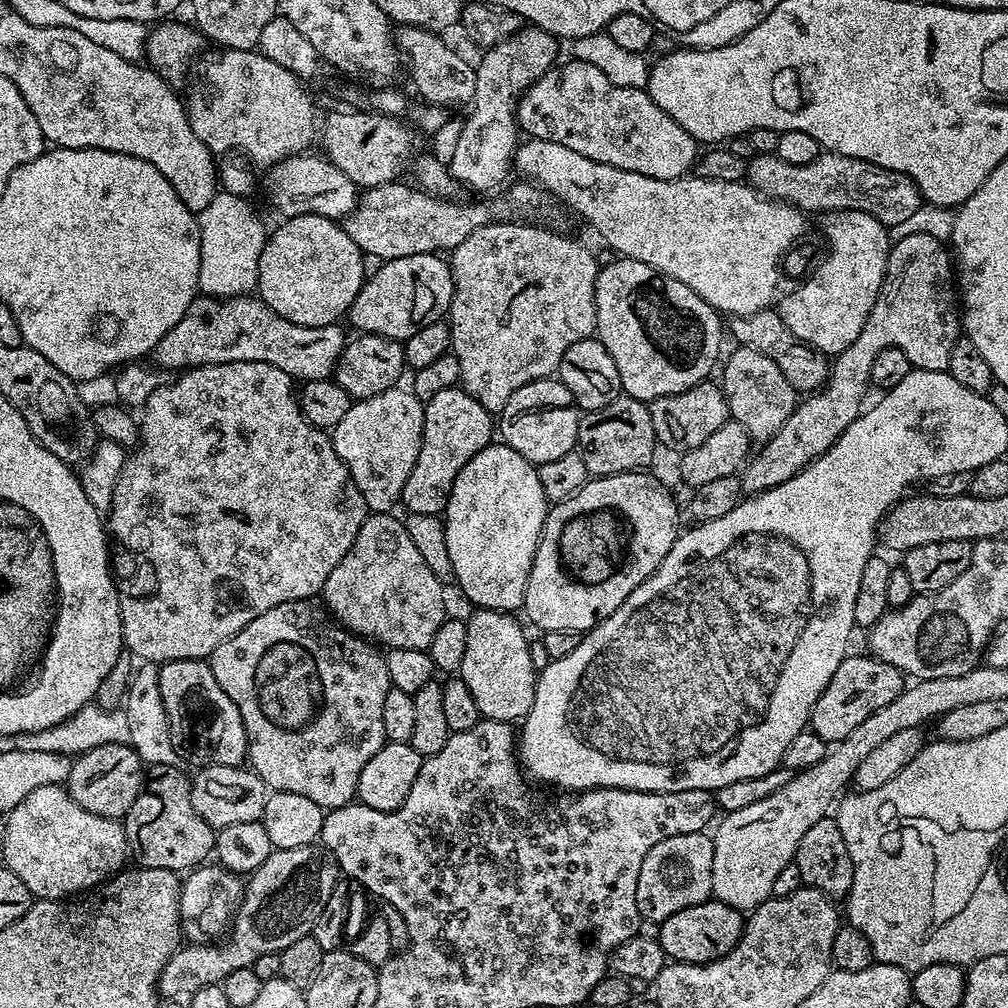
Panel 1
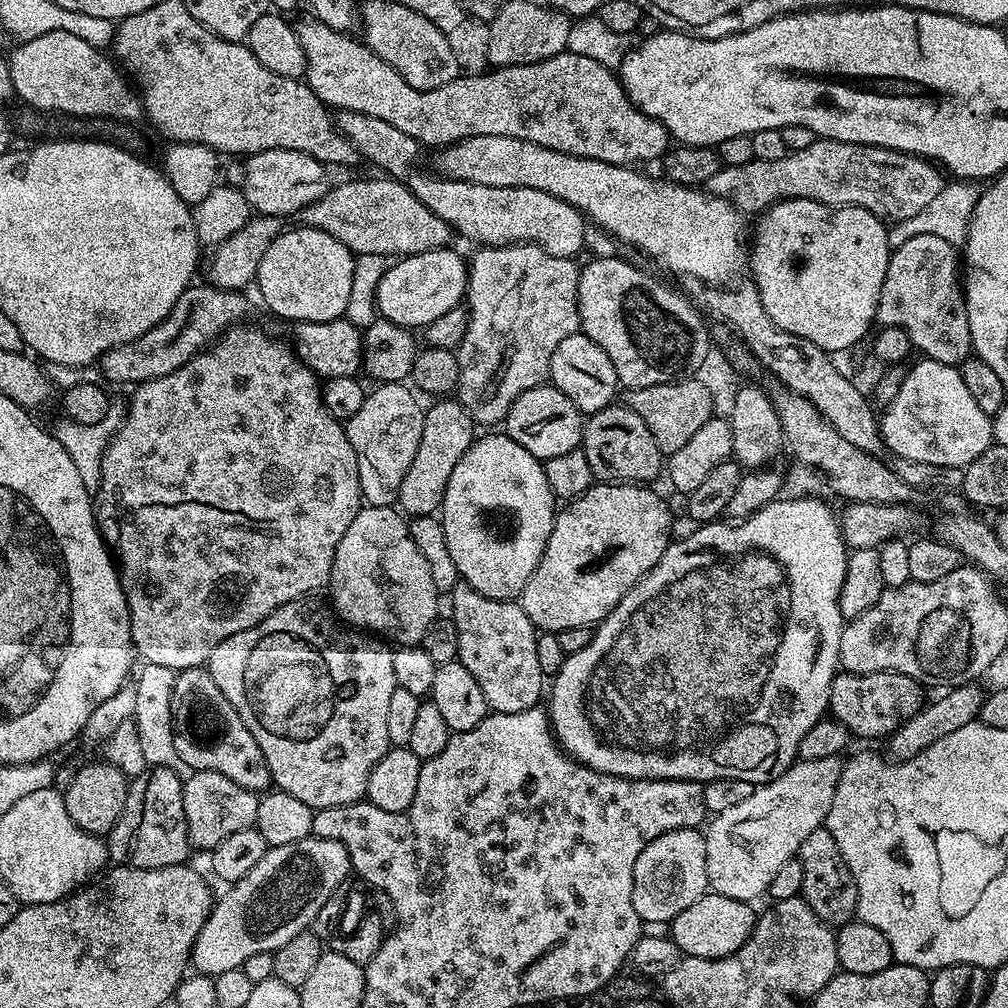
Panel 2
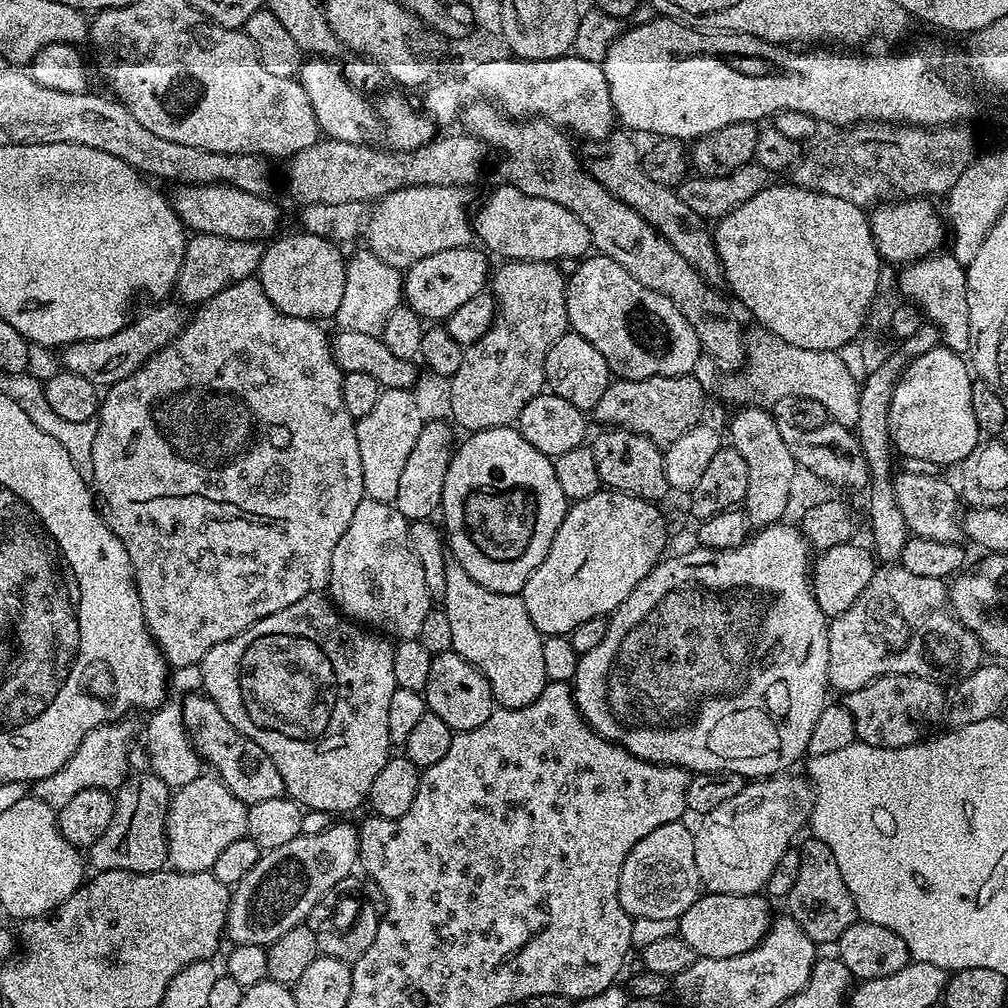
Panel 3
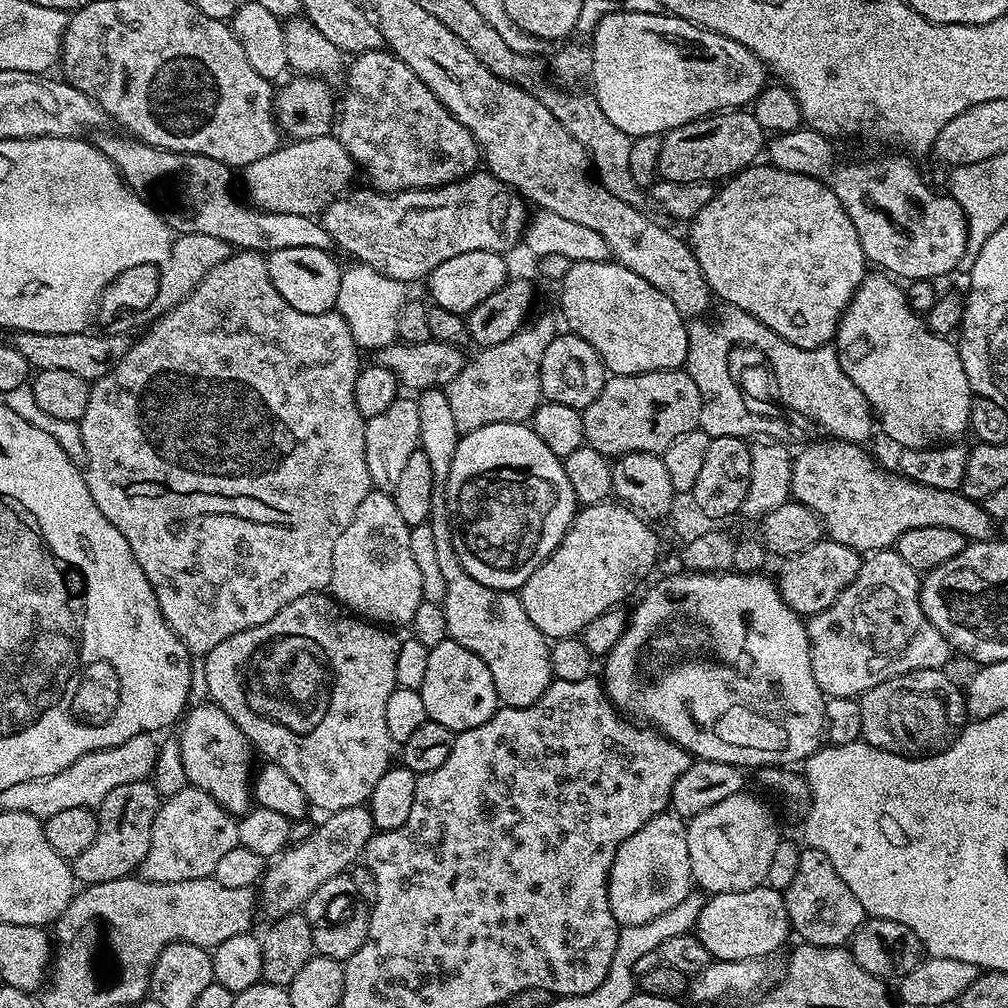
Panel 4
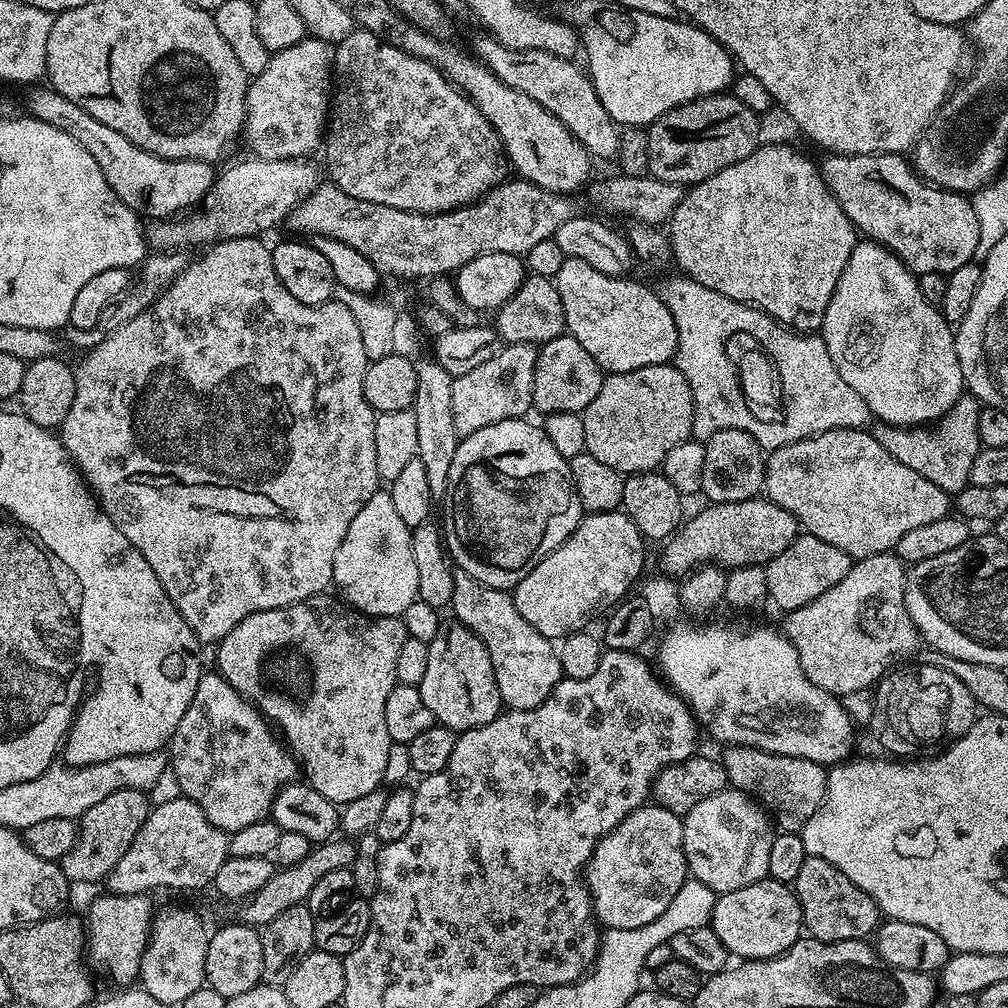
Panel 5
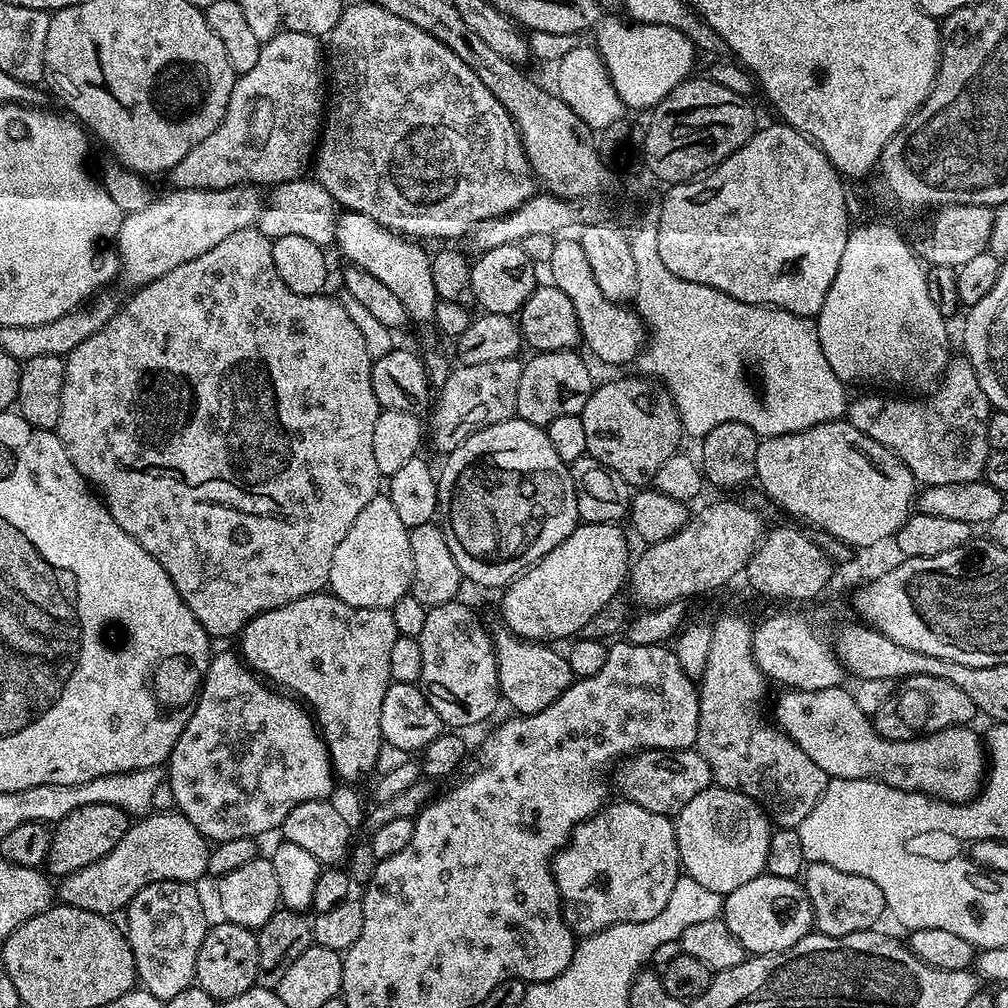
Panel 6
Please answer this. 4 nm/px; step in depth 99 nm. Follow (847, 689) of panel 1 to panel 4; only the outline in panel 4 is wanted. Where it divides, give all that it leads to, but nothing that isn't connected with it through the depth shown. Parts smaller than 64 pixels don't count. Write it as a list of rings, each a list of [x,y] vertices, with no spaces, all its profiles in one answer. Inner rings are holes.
[[[923,668],[906,674],[898,674],[886,682],[878,682],[878,686],[862,693],[858,701],[862,714],[860,735],[864,741],[878,750],[886,750],[899,756],[913,758],[945,752],[960,737],[960,731],[964,729],[965,723],[969,719],[961,685],[956,685],[947,676],[948,674],[947,671],[939,668]]]

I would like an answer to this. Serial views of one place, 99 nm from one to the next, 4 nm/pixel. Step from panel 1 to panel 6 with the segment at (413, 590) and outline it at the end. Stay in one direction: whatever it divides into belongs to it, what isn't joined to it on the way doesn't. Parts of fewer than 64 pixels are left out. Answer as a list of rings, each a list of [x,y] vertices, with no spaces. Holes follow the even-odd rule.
[[[378,494],[366,506],[362,506],[358,518],[350,525],[350,531],[334,558],[330,558],[330,574],[327,587],[331,595],[355,608],[392,609],[412,587],[414,558],[410,558],[409,528],[394,511],[394,502],[386,494]]]

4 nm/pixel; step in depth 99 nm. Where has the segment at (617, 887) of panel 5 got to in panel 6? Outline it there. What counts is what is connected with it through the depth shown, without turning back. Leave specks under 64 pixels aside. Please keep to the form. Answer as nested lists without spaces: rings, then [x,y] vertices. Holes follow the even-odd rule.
[[[621,799],[620,804],[609,802],[596,812],[588,820],[583,820],[572,832],[568,843],[560,849],[552,858],[552,873],[556,876],[556,885],[560,891],[560,903],[564,909],[564,921],[572,927],[577,937],[593,936],[602,930],[606,930],[615,924],[622,922],[646,922],[654,918],[670,902],[670,894],[674,894],[674,882],[682,875],[680,855],[678,854],[678,842],[676,841],[676,826],[669,817],[662,814],[654,814],[650,810],[642,810],[642,806],[633,804],[630,800]]]

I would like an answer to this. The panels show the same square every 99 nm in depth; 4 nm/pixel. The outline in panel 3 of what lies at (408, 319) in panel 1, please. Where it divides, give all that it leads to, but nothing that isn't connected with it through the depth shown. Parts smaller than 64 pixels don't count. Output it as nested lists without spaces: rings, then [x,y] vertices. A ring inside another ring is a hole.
[[[469,246],[441,250],[438,254],[430,254],[430,258],[414,262],[404,272],[403,303],[414,309],[425,321],[447,321],[448,316],[458,310],[458,306],[474,298],[474,294],[485,291],[490,280],[488,260],[490,261],[490,256],[487,251]]]

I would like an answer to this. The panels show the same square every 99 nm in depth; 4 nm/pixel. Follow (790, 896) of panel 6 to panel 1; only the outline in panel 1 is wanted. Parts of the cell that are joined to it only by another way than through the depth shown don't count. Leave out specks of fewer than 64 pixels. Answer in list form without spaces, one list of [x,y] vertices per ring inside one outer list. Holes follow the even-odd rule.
[[[709,898],[698,906],[686,906],[686,910],[678,910],[678,914],[670,914],[670,918],[659,921],[658,939],[669,961],[682,964],[709,964],[734,950],[734,946],[742,938],[745,923],[745,913],[739,908]]]

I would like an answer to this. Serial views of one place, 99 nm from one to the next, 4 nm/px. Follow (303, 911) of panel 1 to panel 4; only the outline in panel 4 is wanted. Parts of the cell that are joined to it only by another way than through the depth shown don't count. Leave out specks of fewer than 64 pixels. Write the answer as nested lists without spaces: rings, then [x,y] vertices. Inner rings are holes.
[[[363,804],[350,806],[346,810],[327,813],[323,819],[321,824],[317,823],[313,827],[310,838],[285,848],[267,865],[258,885],[258,908],[263,915],[264,912],[268,915],[269,921],[281,920],[283,916],[288,916],[292,912],[300,912],[306,898],[310,898],[310,894],[314,894],[314,890],[318,890],[318,886],[322,886],[322,882],[326,882],[326,878],[345,875],[363,857],[364,847],[370,842],[374,831],[371,808]]]

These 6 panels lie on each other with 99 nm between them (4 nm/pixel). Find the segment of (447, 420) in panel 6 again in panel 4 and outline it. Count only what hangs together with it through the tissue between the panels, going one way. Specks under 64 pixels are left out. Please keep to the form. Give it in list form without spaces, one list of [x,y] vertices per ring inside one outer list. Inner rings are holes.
[[[555,315],[538,316],[506,338],[506,342],[480,348],[473,360],[472,357],[465,359],[458,378],[446,385],[450,410],[454,413],[454,426],[458,426],[462,434],[491,424],[522,424],[531,421],[536,408],[542,403],[542,354],[546,354],[546,346],[550,346],[558,334]]]

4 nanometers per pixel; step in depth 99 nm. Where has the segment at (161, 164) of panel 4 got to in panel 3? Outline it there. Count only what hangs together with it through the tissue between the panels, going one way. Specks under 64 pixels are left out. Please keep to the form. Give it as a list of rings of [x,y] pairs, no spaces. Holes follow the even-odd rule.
[[[181,183],[177,188],[180,189],[176,193],[171,193],[170,203],[185,229],[193,233],[218,234],[231,240],[268,242],[281,231],[280,208],[268,196],[246,194],[246,190],[238,190],[229,184]]]

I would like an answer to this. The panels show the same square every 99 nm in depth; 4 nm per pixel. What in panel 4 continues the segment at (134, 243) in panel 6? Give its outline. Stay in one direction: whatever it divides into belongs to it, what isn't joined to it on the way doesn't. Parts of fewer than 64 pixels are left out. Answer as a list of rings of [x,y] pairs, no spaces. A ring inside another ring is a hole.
[[[329,134],[309,140],[281,143],[266,158],[250,162],[242,169],[244,188],[248,191],[247,203],[253,208],[274,214],[302,214],[319,217],[330,202],[345,195],[353,187],[352,179],[358,176],[356,163],[350,158],[346,146]]]

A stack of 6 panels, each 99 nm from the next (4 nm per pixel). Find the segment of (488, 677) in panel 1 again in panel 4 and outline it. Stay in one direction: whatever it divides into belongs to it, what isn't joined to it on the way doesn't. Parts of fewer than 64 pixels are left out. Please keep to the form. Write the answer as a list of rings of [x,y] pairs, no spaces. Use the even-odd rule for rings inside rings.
[[[443,387],[423,389],[416,405],[419,451],[426,454],[430,462],[430,474],[434,474],[434,494],[430,498],[428,525],[434,533],[436,561],[442,578],[446,578],[446,598],[442,607],[446,614],[448,635],[451,640],[466,646],[466,650],[478,654],[478,658],[486,662],[486,670],[490,670],[490,678],[494,678],[497,701],[503,707],[525,708],[538,702],[538,698],[542,698],[542,694],[552,685],[554,677],[550,666],[549,637],[541,634],[538,626],[530,622],[516,592],[482,586],[478,578],[470,578],[470,574],[466,574],[460,565],[452,537],[452,515],[448,509],[448,479],[450,466],[454,463],[454,450],[458,450],[462,433],[458,426],[454,426],[454,413],[450,410],[448,393]]]

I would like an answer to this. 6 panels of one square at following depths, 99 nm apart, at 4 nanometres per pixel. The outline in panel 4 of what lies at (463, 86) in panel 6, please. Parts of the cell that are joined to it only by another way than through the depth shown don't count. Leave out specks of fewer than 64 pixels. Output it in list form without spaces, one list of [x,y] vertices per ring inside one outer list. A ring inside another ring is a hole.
[[[387,50],[361,52],[353,60],[356,61],[353,64],[351,61],[346,68],[348,89],[344,92],[344,101],[340,100],[338,104],[338,119],[334,124],[334,135],[342,142],[342,146],[346,146],[346,150],[352,161],[356,163],[357,169],[362,170],[362,176],[365,176],[372,183],[369,185],[375,191],[405,192],[411,188],[437,188],[443,184],[453,184],[455,180],[463,180],[465,176],[471,176],[481,167],[480,148],[476,145],[476,139],[472,137],[470,130],[466,126],[462,126],[462,122],[458,122],[458,118],[454,118],[450,114],[450,110],[446,110],[446,106],[442,106],[442,102],[438,102],[438,98],[429,90],[426,82],[422,82],[422,78],[418,78],[418,74],[414,74],[414,70],[410,70],[406,66],[406,62],[402,62]]]

